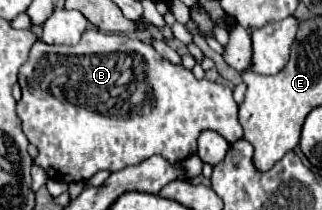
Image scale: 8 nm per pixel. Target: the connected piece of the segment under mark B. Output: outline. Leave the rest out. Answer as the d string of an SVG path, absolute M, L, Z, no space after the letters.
M94 29L94 31L86 31L78 45L48 45L44 41L36 41L32 45L28 63L24 63L22 69L20 69L18 83L22 87L22 99L18 101L18 117L22 119L22 131L24 131L26 139L32 145L38 147L38 155L36 155L34 163L38 167L42 167L50 179L56 179L56 181L66 181L66 183L88 181L98 171L104 171L104 169L106 171L118 171L118 169L124 169L126 165L138 165L140 161L144 161L146 157L152 157L152 155L162 155L170 163L182 161L182 157L188 157L190 153L196 151L196 137L202 129L212 129L212 131L220 133L228 143L234 143L234 141L242 139L242 125L238 123L238 105L236 105L236 101L232 97L232 89L228 85L212 83L212 81L206 81L206 79L198 81L192 75L192 71L184 69L182 65L172 65L152 45L142 43L138 39L130 39L126 35L100 33L100 31Z

